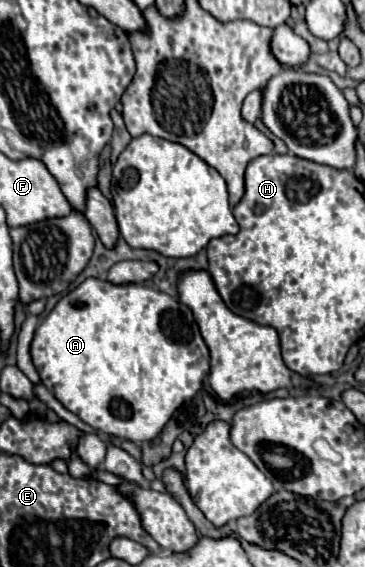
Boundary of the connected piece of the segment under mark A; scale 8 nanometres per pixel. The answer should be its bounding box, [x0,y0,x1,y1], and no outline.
[30,278,210,444]

